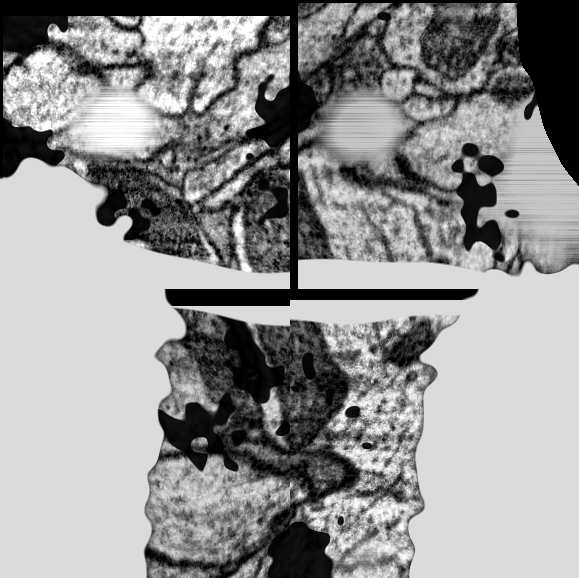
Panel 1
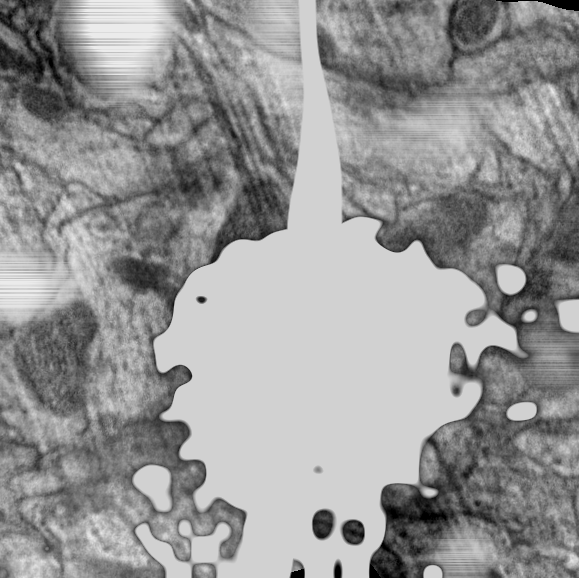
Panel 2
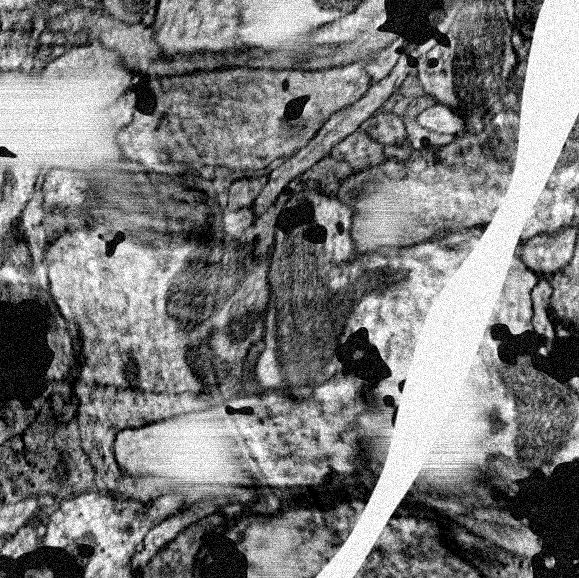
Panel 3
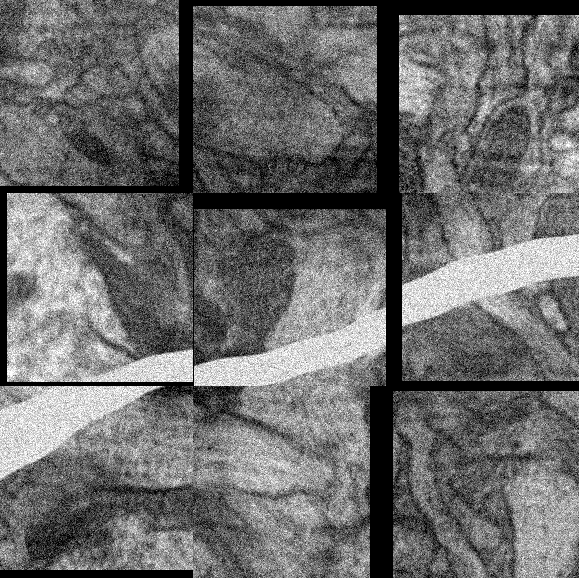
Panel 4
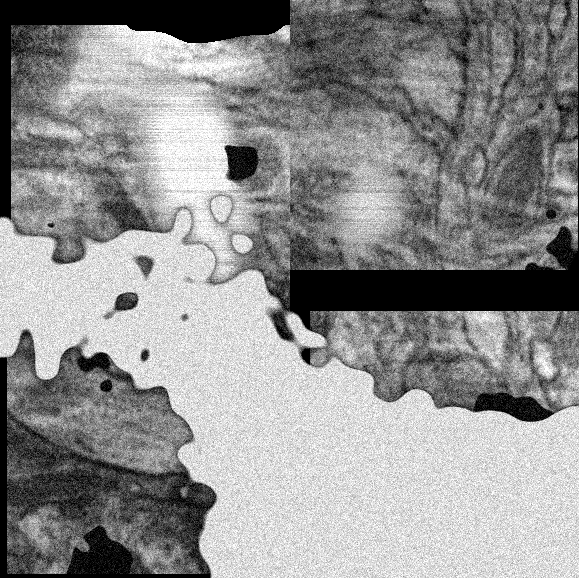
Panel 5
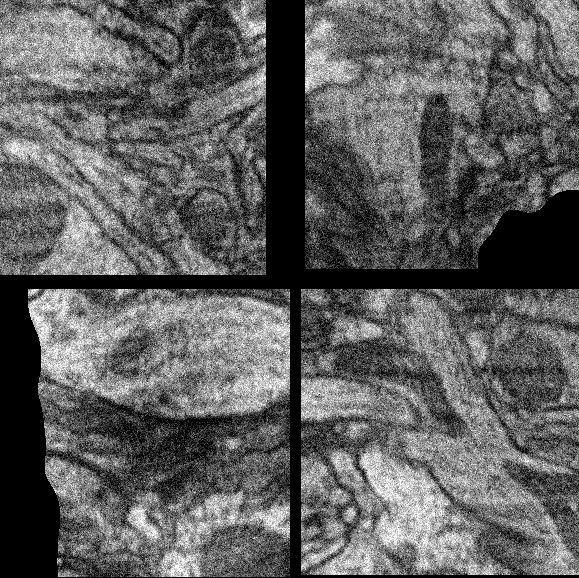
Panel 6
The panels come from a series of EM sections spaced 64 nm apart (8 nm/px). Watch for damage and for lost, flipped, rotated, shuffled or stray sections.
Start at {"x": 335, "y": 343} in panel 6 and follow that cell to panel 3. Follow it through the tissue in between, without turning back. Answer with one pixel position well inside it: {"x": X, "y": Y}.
{"x": 438, "y": 118}

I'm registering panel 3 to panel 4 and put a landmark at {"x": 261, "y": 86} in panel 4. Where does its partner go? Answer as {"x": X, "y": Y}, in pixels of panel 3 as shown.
{"x": 222, "y": 97}

